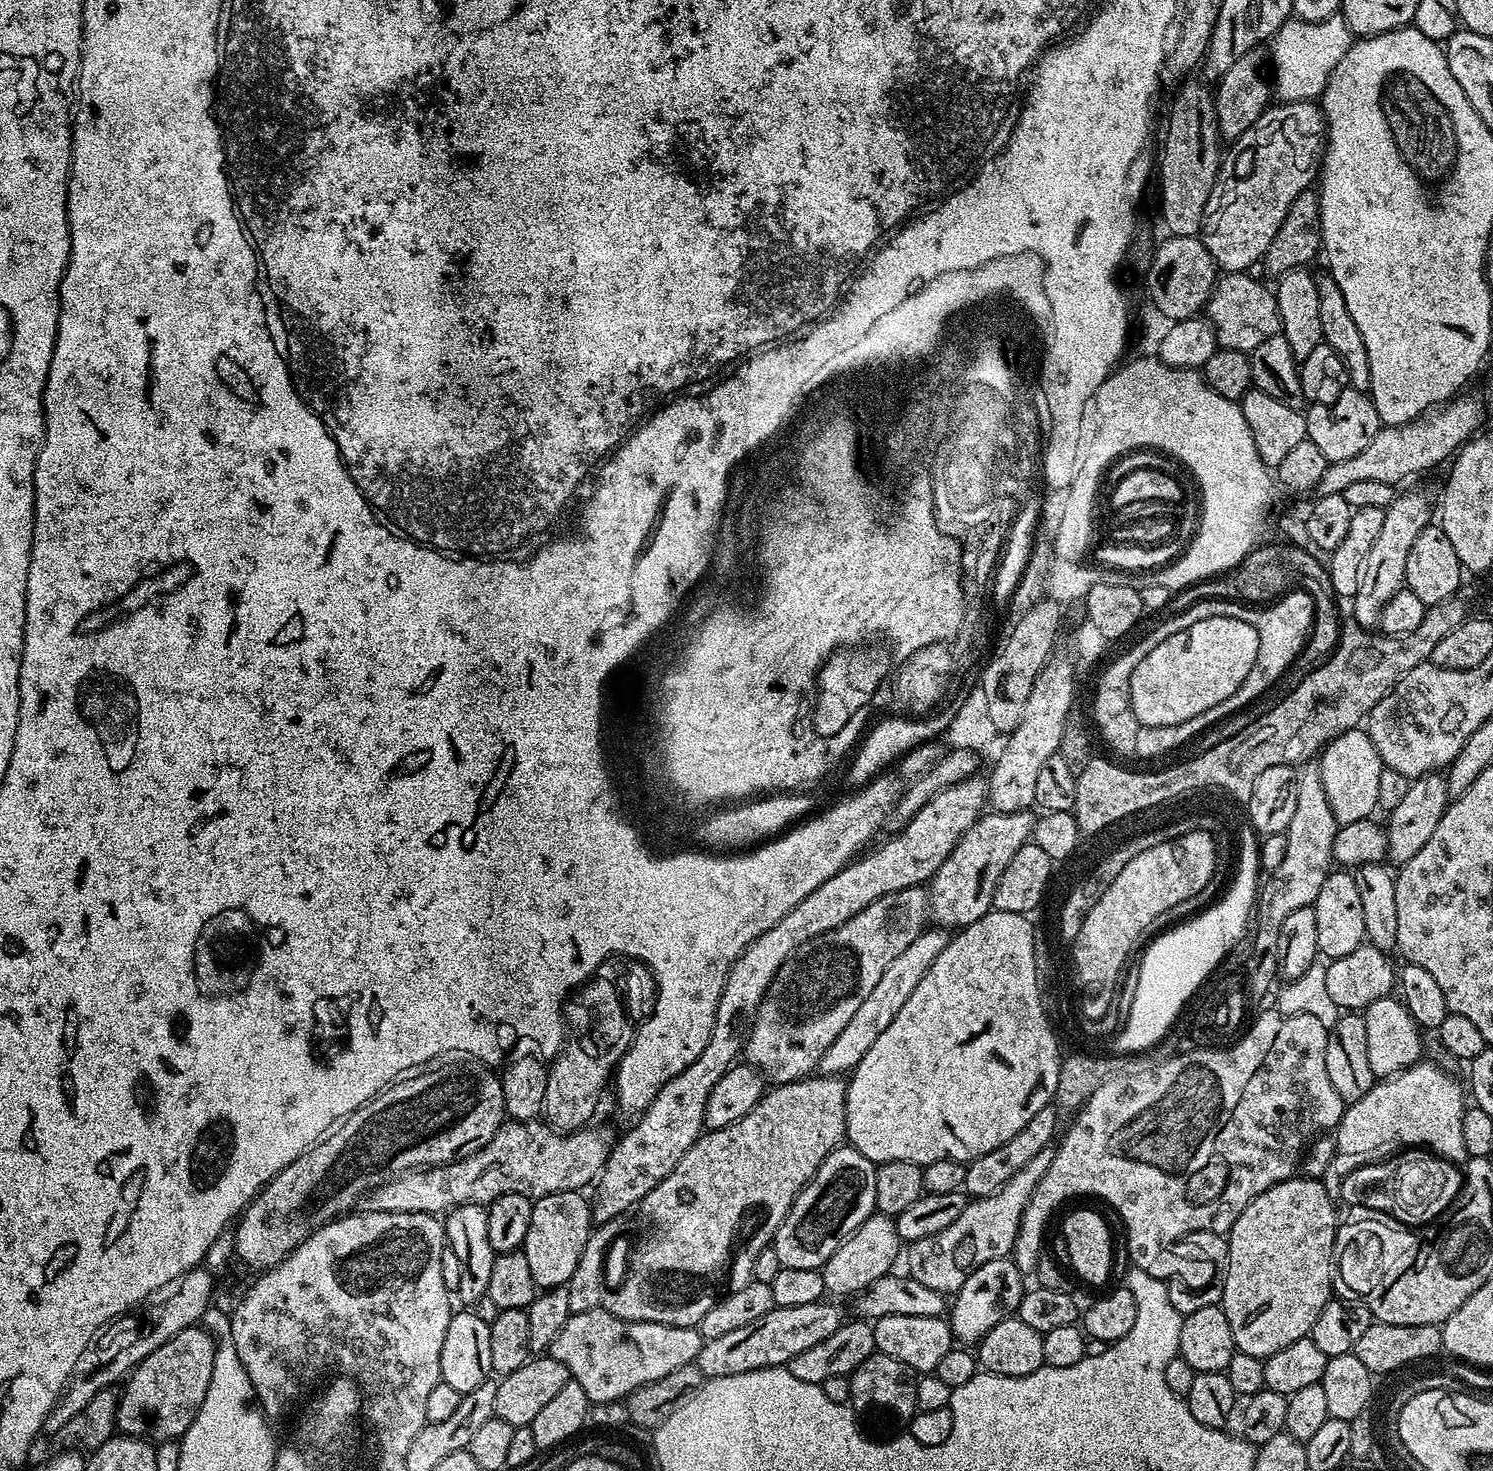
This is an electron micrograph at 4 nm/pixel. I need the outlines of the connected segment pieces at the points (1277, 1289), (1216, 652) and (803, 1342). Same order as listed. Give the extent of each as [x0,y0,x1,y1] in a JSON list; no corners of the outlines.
[[1219,1178,1338,1358],[1130,618,1258,726],[695,1302,846,1377]]

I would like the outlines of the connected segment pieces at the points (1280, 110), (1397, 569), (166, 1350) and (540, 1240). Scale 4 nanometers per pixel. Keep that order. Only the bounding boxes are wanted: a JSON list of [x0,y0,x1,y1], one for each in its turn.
[[1202,101,1326,273],[1350,488,1433,629],[116,1326,216,1442],[523,1191,593,1289]]

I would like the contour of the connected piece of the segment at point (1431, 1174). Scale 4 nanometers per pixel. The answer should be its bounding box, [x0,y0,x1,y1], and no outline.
[1352,1149,1463,1226]

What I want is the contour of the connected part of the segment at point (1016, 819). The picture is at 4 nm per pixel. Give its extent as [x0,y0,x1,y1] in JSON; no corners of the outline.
[928,812,1034,930]

